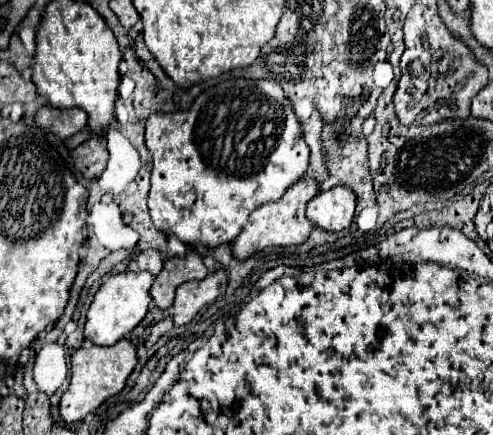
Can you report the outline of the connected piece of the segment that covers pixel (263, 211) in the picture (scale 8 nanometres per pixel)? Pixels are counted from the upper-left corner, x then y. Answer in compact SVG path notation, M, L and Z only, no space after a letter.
M303 177L291 189L287 189L287 193L279 201L273 201L273 203L267 203L267 205L261 205L259 209L255 209L249 215L247 225L241 229L241 233L235 237L235 241L231 241L231 255L239 261L245 261L253 253L257 253L265 247L305 243L313 229L311 221L307 221L307 217L305 217L305 207L309 203L309 199L313 199L315 195L317 195L317 181Z

